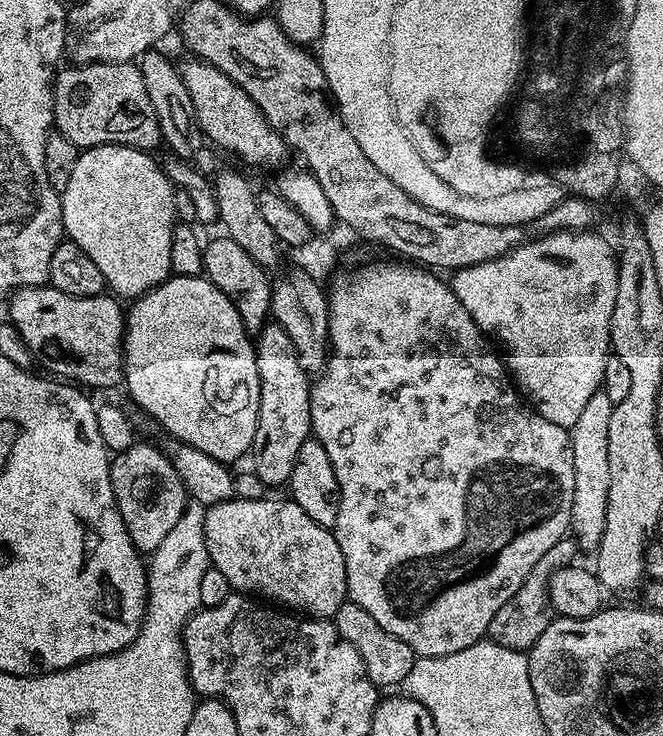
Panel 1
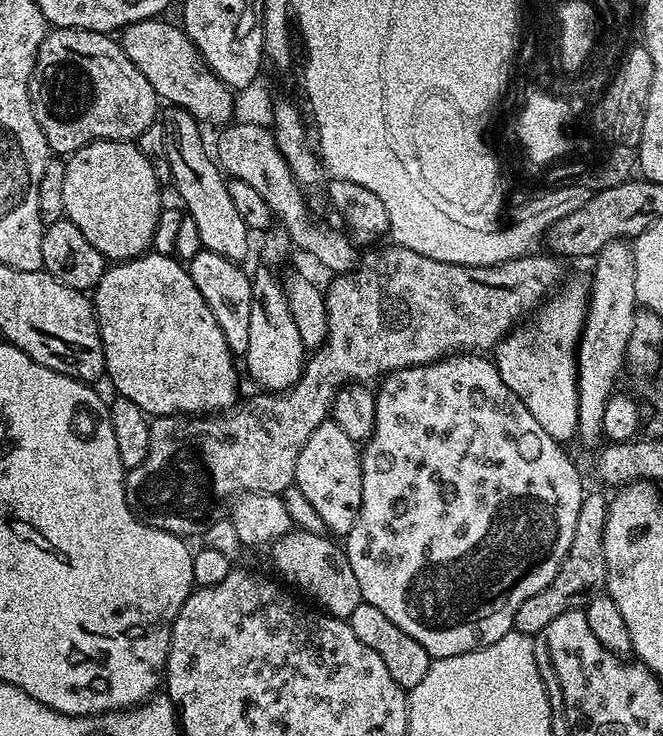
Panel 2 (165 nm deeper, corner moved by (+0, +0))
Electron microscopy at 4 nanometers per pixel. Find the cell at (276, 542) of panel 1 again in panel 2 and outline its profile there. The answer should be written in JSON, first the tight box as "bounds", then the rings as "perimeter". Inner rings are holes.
{"bounds":[270,530,362,618],"perimeter":[[[293,530],[271,545],[270,552],[273,566],[284,575],[283,583],[291,586],[297,593],[305,592],[309,596],[307,599],[327,615],[346,618],[354,614],[354,609],[362,602],[358,578],[354,578],[348,556],[335,539],[324,534]]]}

